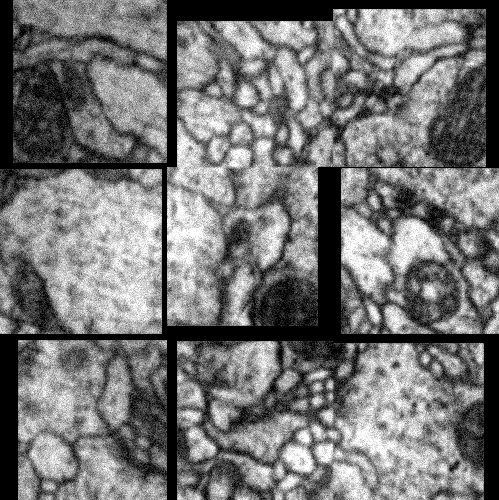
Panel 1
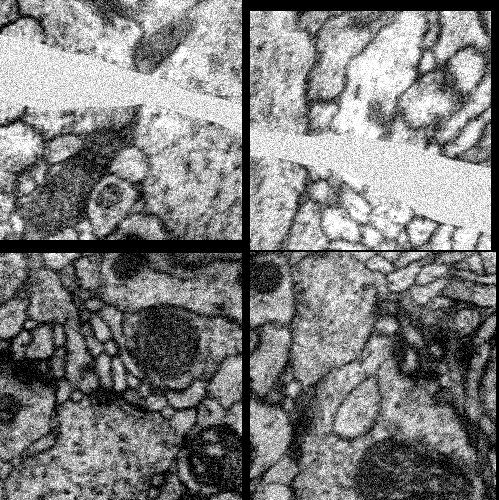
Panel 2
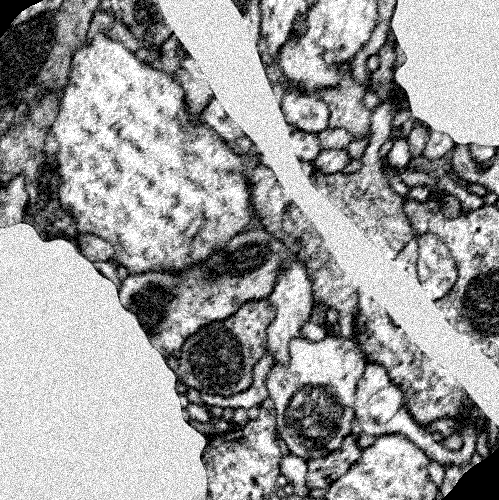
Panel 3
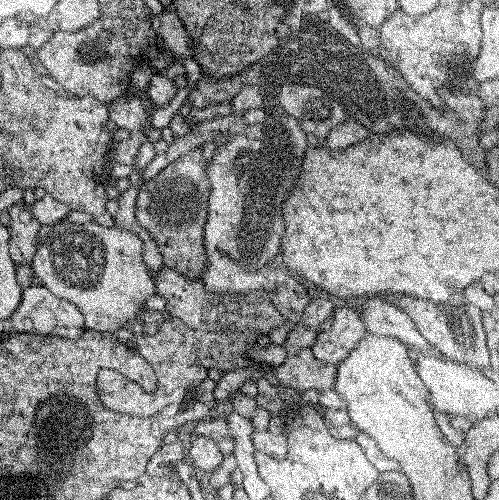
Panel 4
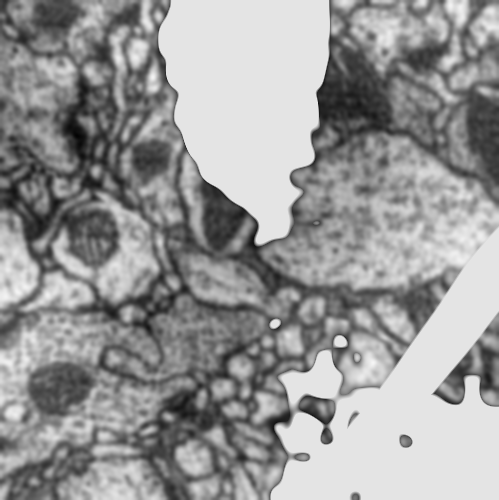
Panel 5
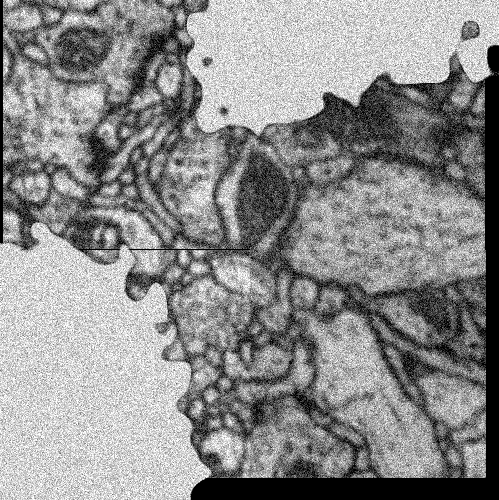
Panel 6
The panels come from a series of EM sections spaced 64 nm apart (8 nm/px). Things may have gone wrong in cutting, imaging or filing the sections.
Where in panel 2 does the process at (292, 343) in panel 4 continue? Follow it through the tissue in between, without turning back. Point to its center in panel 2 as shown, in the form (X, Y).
(372, 237)

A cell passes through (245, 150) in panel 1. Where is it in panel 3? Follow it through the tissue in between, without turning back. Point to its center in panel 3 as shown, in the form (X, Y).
(306, 145)

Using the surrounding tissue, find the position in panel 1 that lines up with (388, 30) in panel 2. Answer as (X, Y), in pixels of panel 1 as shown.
(96, 84)

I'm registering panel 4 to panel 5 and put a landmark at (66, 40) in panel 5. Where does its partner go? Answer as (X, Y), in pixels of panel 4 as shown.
(94, 86)

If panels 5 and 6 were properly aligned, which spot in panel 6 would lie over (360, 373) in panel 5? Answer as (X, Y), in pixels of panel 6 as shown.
(349, 361)

